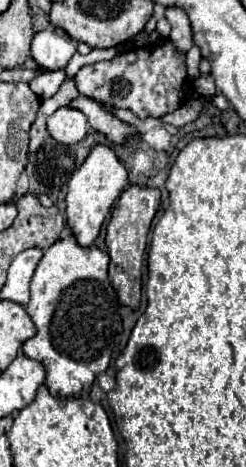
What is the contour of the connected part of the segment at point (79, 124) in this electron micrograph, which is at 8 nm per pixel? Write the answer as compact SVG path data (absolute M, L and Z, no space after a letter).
M59 108L47 120L47 130L55 142L61 144L77 144L85 138L89 130L89 122L83 112L73 108Z

